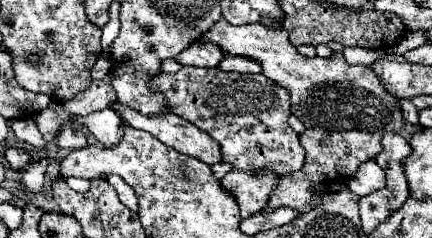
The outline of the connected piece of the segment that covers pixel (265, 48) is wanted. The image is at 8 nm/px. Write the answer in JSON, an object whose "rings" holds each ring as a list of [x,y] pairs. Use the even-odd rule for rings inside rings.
{"rings":[[[221,18],[209,32],[205,32],[201,36],[201,42],[215,42],[217,46],[221,46],[225,50],[225,54],[237,54],[237,56],[249,56],[257,62],[261,62],[263,66],[263,74],[269,80],[275,80],[277,84],[285,86],[291,94],[291,112],[305,124],[305,134],[299,136],[303,148],[307,150],[307,158],[301,170],[281,176],[281,182],[277,186],[277,190],[273,190],[273,198],[269,198],[265,210],[273,210],[279,206],[289,206],[295,208],[299,213],[305,214],[313,209],[311,200],[313,192],[311,188],[315,184],[321,186],[329,186],[333,182],[345,182],[351,176],[357,174],[359,166],[363,162],[375,160],[381,152],[381,138],[385,132],[401,132],[405,128],[405,120],[403,120],[403,112],[401,112],[401,104],[399,98],[389,94],[379,78],[373,74],[373,70],[369,66],[357,64],[351,66],[345,58],[343,52],[333,52],[329,58],[307,58],[301,56],[295,46],[289,42],[289,36],[285,34],[285,30],[271,30],[263,24],[243,24],[243,26],[233,26],[229,22],[225,22],[225,18]]]}

